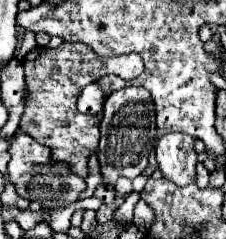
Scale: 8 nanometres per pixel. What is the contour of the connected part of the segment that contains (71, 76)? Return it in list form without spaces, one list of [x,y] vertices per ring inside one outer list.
[[[63,41],[57,49],[35,47],[23,59],[25,83],[27,83],[27,105],[21,117],[19,129],[31,135],[35,141],[51,147],[53,159],[67,161],[81,177],[89,175],[87,159],[93,149],[97,149],[99,127],[95,117],[77,111],[75,103],[85,85],[97,81],[103,75],[114,74],[127,81],[143,73],[143,59],[137,53],[113,57],[99,57],[81,43]]]

